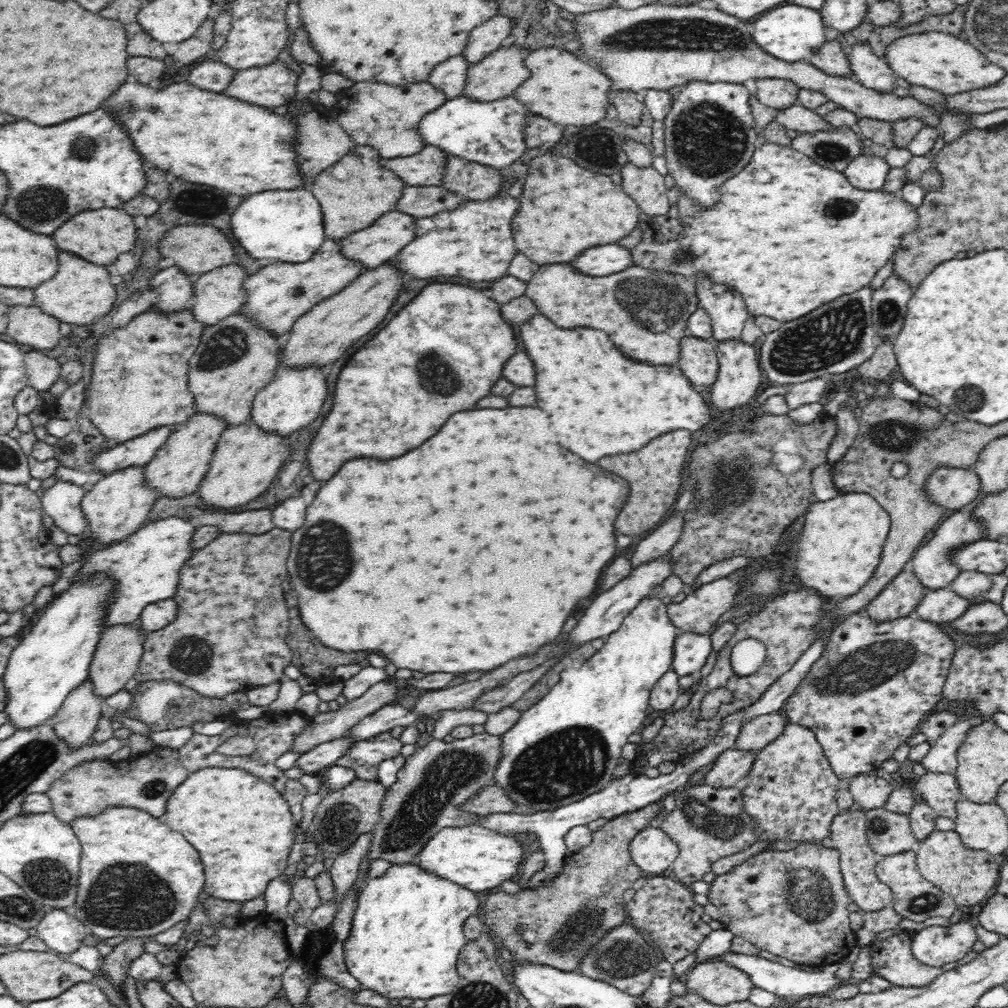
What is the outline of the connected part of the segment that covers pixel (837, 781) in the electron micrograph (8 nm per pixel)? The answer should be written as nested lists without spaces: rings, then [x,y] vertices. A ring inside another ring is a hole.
[[[789,722],[771,744],[756,751],[748,774],[739,783],[740,808],[756,823],[758,841],[824,845],[832,821],[842,812],[837,796],[844,783],[832,770],[815,734]]]

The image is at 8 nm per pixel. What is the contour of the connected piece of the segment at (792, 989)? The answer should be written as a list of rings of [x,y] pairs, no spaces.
[[[726,952],[724,955],[713,957],[712,959],[707,959],[706,963],[710,962],[725,962],[729,966],[736,968],[744,972],[753,983],[753,987],[762,988],[768,992],[772,992],[775,996],[778,997],[787,997],[791,1001],[805,996],[812,995],[825,995],[830,990],[840,987],[842,985],[850,983],[858,983],[859,980],[850,979],[847,982],[841,982],[836,976],[836,971],[839,969],[839,963],[832,964],[832,966],[822,967],[822,972],[820,974],[808,974],[808,972],[802,972],[802,970],[796,968],[787,968],[782,966],[782,964],[776,962],[770,962],[764,958],[759,958],[757,955],[746,955],[736,952]]]

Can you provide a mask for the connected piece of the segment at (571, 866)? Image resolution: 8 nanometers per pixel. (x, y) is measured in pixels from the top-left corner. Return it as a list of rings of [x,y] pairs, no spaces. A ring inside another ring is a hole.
[[[662,800],[650,802],[638,810],[621,814],[607,820],[607,824],[597,829],[590,844],[564,856],[560,872],[554,874],[548,882],[538,888],[525,888],[517,893],[499,891],[492,893],[483,908],[486,909],[486,927],[499,947],[506,946],[514,959],[524,963],[548,964],[564,972],[578,972],[581,959],[596,945],[603,934],[616,925],[628,922],[625,901],[622,899],[625,890],[644,876],[638,865],[631,859],[629,844],[635,836],[646,828],[654,818],[663,813]],[[512,930],[536,930],[536,942],[526,942],[532,932],[512,932]]]

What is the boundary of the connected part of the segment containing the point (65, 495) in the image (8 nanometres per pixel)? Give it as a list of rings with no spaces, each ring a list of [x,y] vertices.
[[[56,482],[44,492],[41,499],[43,511],[52,518],[54,526],[67,536],[83,537],[83,545],[88,534],[88,520],[82,510],[82,500],[86,493],[82,487],[70,482]]]

